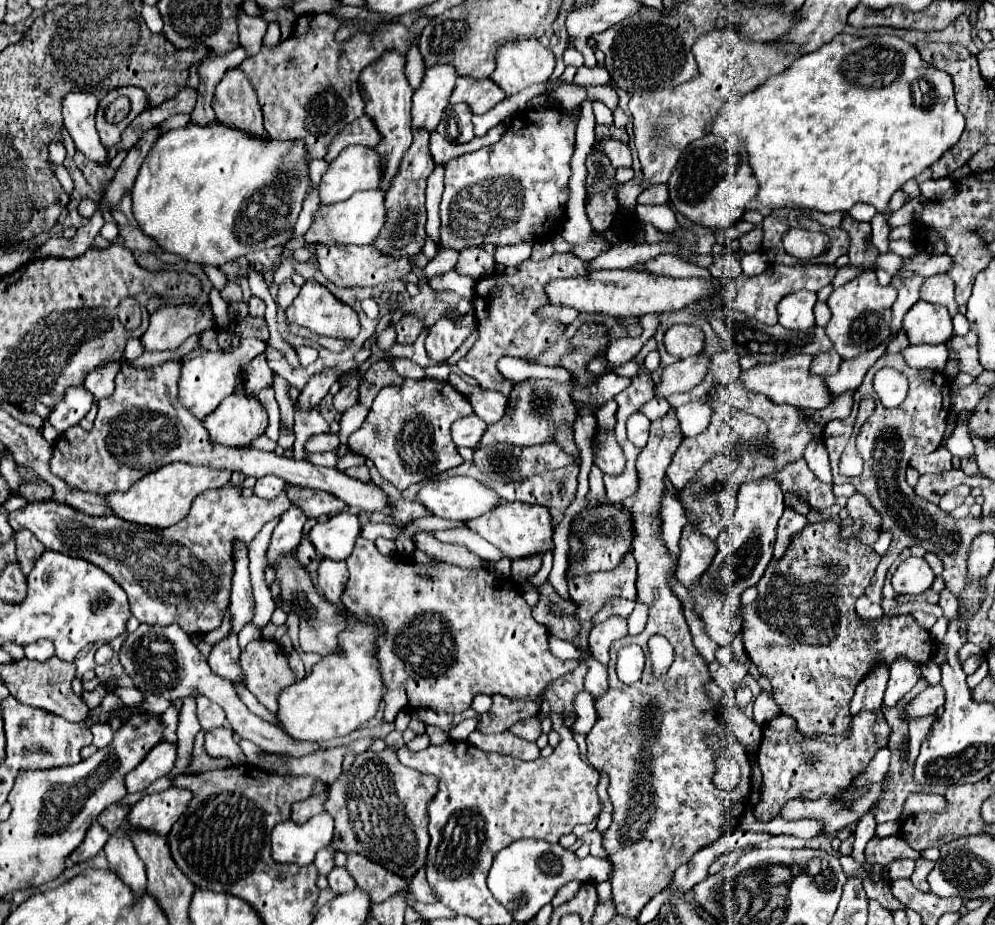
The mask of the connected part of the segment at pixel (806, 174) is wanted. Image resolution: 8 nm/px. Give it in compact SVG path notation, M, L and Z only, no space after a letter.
M837 34L831 42L823 44L819 50L797 58L787 70L767 78L759 88L755 88L747 96L739 98L733 104L723 104L723 108L719 108L717 116L709 124L709 134L719 136L719 138L729 138L729 136L739 138L739 142L747 150L753 176L759 182L759 192L755 198L765 208L795 208L795 210L815 210L815 212L831 214L831 212L849 212L857 202L865 202L881 210L889 219L891 216L888 212L889 198L893 196L893 192L897 192L907 180L911 180L913 176L929 168L933 162L937 162L945 150L955 146L963 128L965 128L965 118L955 106L951 76L925 64L919 52L915 50L915 46L907 44L905 40L897 36L855 38L849 34Z

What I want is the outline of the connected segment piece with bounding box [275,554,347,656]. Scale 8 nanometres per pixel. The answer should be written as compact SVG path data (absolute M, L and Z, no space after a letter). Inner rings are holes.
M293 554L283 556L275 562L277 568L277 582L281 584L281 596L285 602L291 604L291 610L299 614L303 620L303 628L299 628L299 646L303 652L315 652L319 656L329 656L331 652L341 652L337 636L347 626L347 618L343 610L339 610L335 604L329 604L321 594L317 594L315 586L311 584L309 574L305 568L295 560ZM323 600L323 602L321 602Z

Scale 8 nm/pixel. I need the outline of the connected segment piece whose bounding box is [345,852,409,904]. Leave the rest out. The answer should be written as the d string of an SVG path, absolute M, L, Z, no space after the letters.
M349 852L345 870L351 872L351 876L357 882L357 888L369 894L371 904L383 902L399 892L409 892L407 880L401 880L399 876L395 876L389 870L385 870L383 866L367 860L365 856Z

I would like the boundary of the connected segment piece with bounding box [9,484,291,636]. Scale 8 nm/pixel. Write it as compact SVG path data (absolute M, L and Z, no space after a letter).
M225 484L223 488L207 490L207 492L199 494L191 504L189 516L185 516L179 524L175 524L171 528L147 528L141 524L125 522L117 516L87 516L67 504L59 504L59 502L51 502L51 500L49 502L31 502L27 508L11 512L9 524L15 532L21 528L31 530L37 536L37 540L43 542L43 546L49 550L79 556L79 558L103 568L127 592L131 614L139 622L161 624L161 626L177 622L187 634L203 636L221 626L223 614L229 606L235 542L243 542L249 548L251 540L259 534L259 530L269 520L279 518L289 506L291 504L289 504L285 492L281 492L273 500L263 500L257 496L243 498L239 486Z

